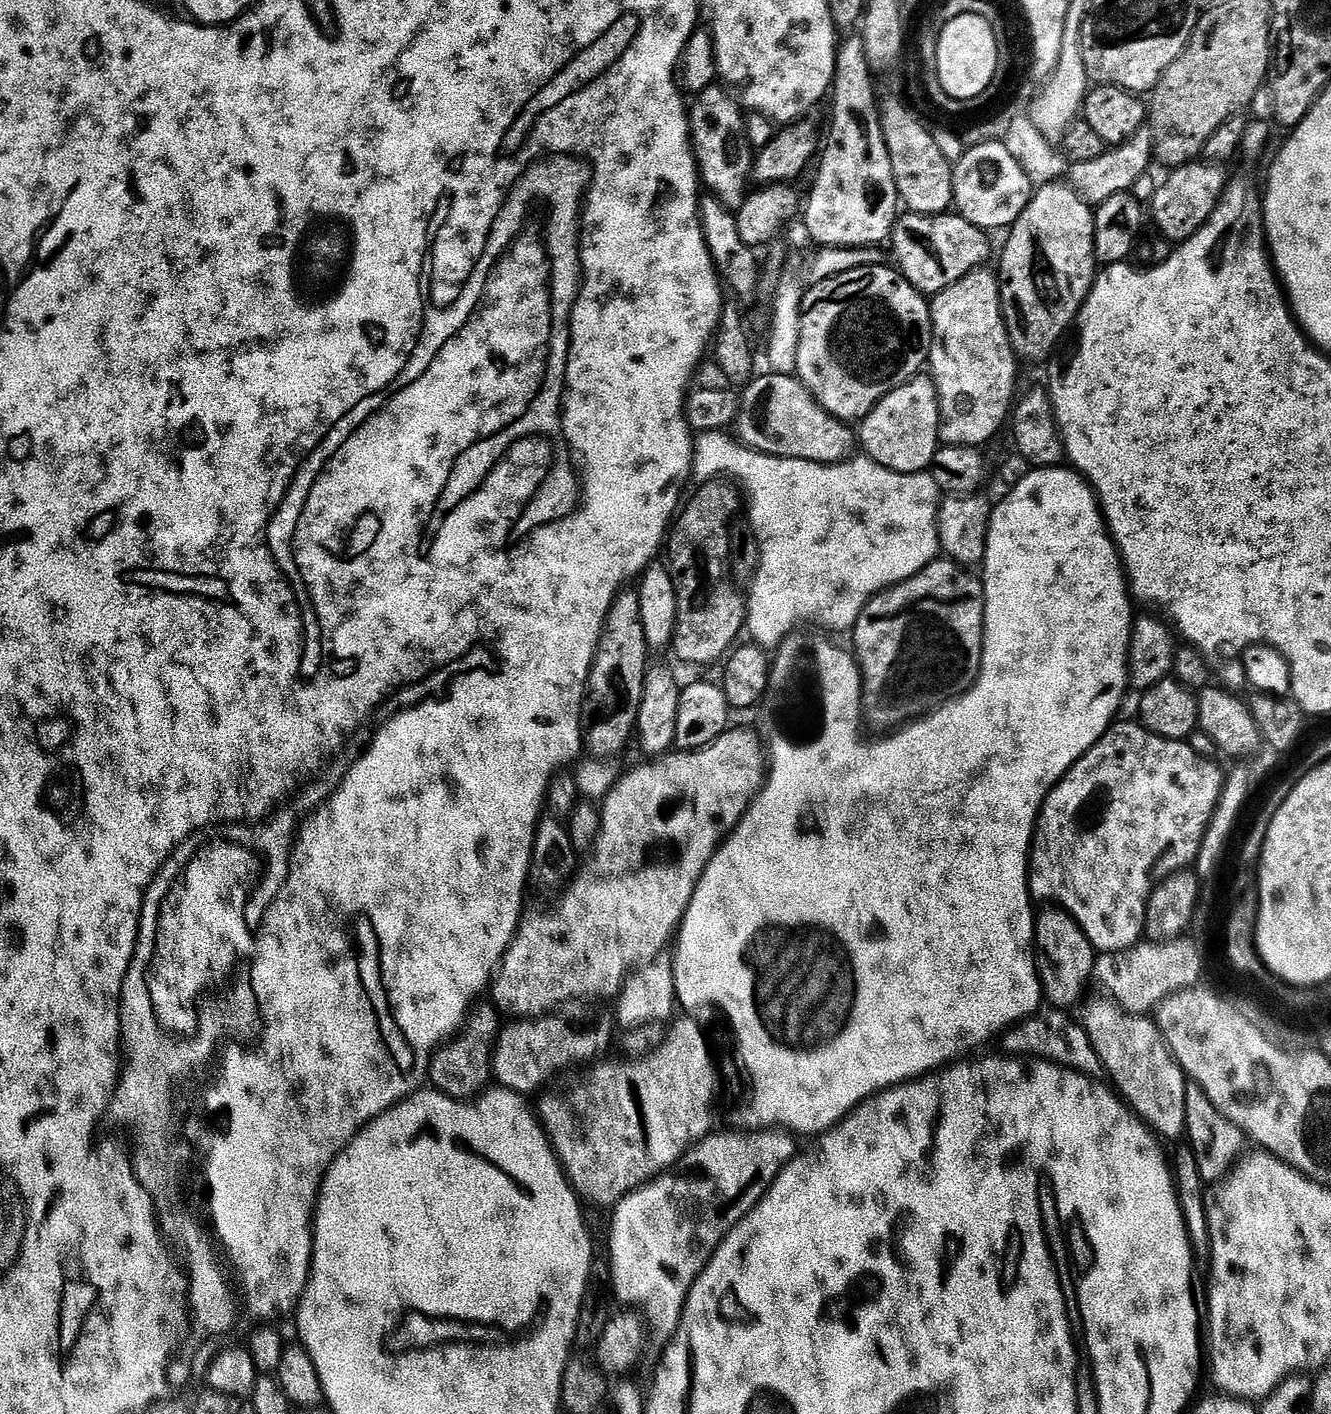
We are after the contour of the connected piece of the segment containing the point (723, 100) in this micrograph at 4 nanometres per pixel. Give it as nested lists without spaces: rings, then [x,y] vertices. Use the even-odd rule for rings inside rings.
[[[709,86],[695,93],[687,109],[688,138],[692,146],[692,157],[696,160],[699,179],[707,190],[729,210],[739,210],[749,195],[750,173],[753,153],[746,143],[746,120],[740,117],[742,108],[723,87]],[[749,152],[749,153],[748,153]]]

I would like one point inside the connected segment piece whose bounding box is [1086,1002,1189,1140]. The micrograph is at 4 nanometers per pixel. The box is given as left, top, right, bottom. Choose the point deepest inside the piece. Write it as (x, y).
(1149, 1079)

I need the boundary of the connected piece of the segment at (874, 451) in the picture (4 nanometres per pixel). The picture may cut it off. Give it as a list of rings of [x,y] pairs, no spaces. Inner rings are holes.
[[[927,375],[912,377],[902,386],[895,388],[886,398],[882,398],[858,424],[858,444],[863,455],[869,460],[878,462],[895,472],[922,472],[932,467],[932,459],[936,457],[936,449],[941,447],[940,439],[940,403],[936,394],[936,386]]]

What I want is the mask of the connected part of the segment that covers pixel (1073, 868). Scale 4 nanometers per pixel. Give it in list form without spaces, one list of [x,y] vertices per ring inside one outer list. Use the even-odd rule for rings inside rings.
[[[1139,722],[1120,723],[1113,723],[1108,733],[1052,787],[1050,794],[1040,807],[1040,817],[1036,819],[1036,833],[1032,835],[1032,850],[1028,857],[1028,890],[1032,894],[1033,901],[1048,900],[1044,902],[1051,902],[1070,913],[1097,953],[1121,952],[1141,943],[1144,936],[1144,915],[1148,909],[1148,900],[1152,897],[1154,882],[1163,880],[1165,876],[1173,872],[1187,869],[1195,861],[1200,853],[1200,843],[1204,841],[1208,823],[1212,821],[1212,815],[1216,813],[1220,791],[1224,788],[1225,773],[1220,772],[1215,759],[1200,756],[1183,740],[1167,740],[1149,732]]]

